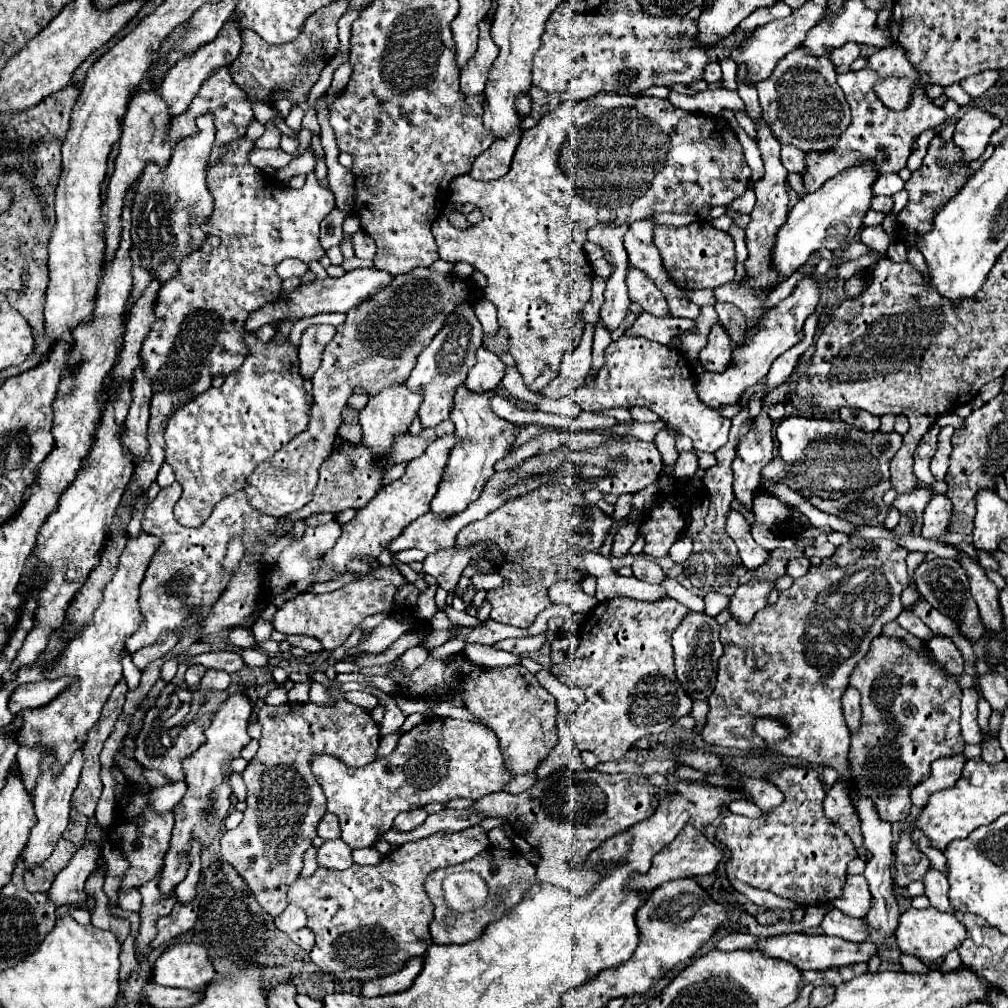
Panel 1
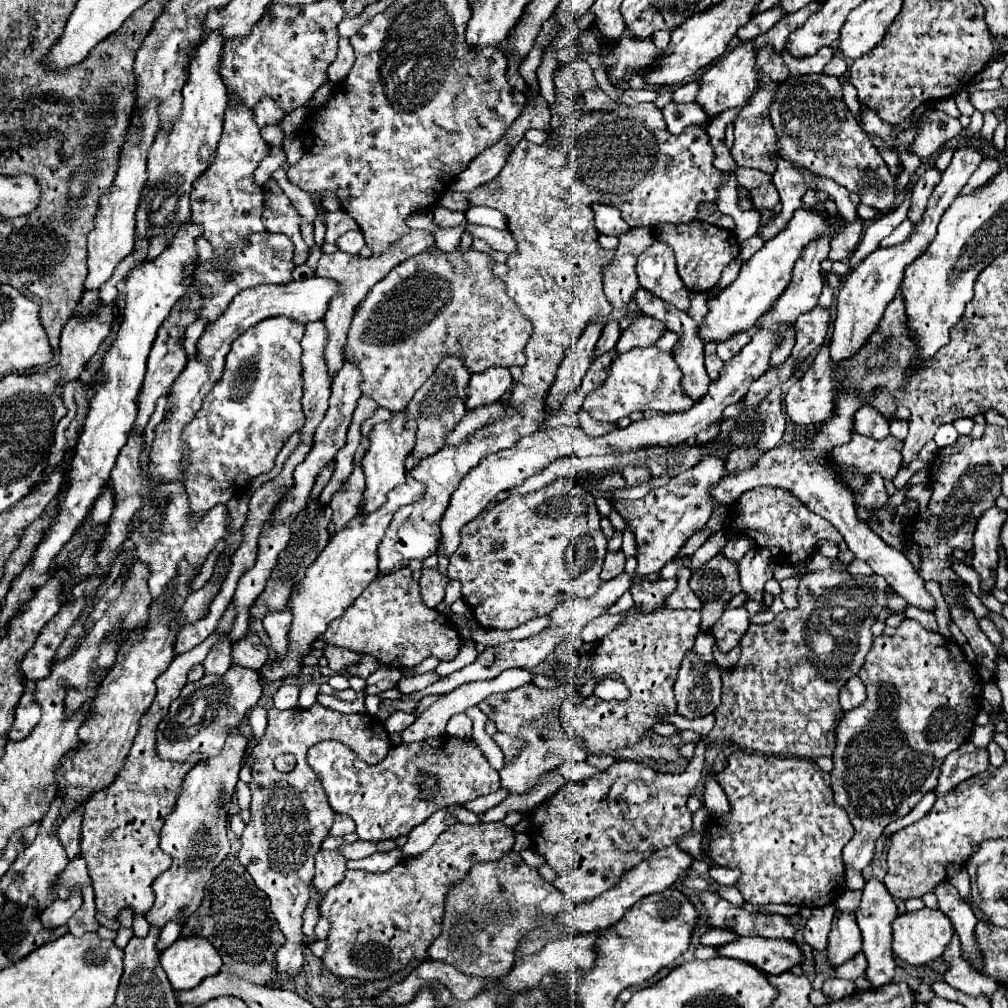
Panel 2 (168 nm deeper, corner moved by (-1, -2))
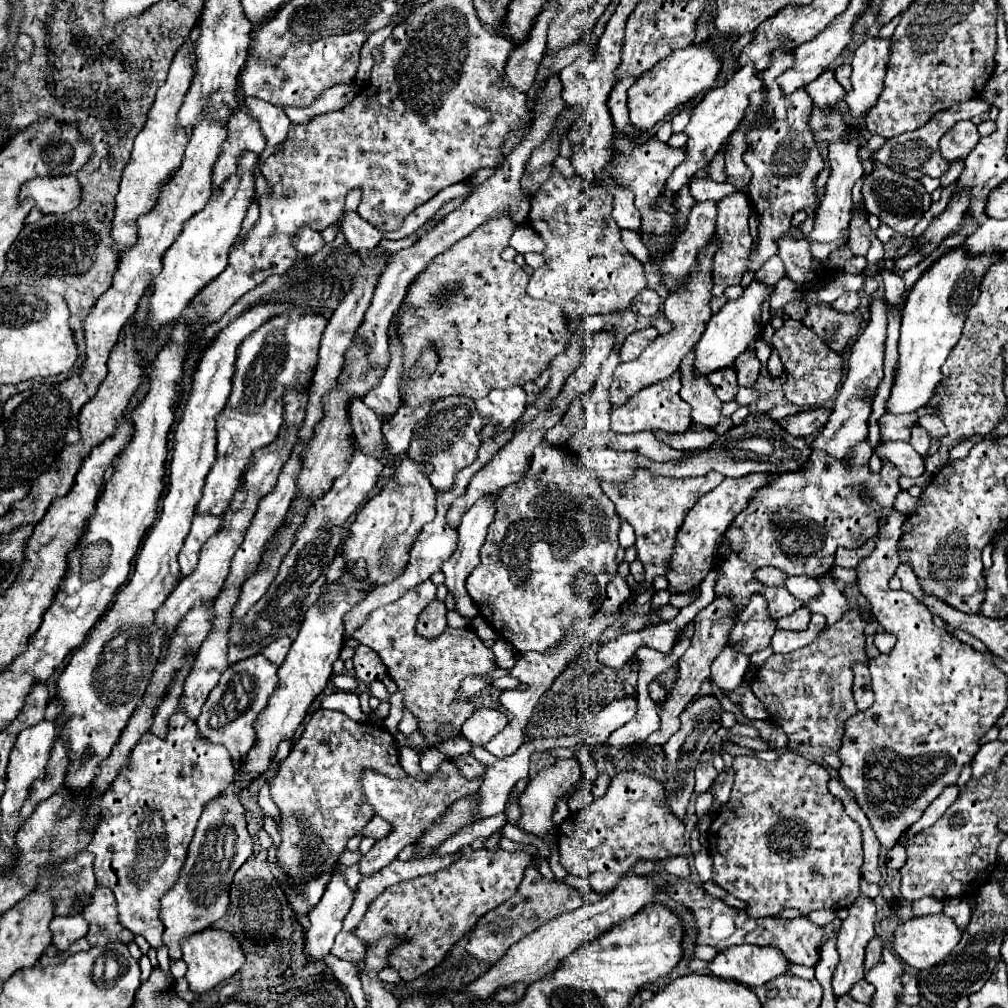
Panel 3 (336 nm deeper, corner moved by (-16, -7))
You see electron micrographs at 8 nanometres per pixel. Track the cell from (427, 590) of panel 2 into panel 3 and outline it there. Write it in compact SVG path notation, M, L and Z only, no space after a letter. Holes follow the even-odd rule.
M434 599L418 617L418 633L424 637L436 637L446 627L446 605L440 599Z

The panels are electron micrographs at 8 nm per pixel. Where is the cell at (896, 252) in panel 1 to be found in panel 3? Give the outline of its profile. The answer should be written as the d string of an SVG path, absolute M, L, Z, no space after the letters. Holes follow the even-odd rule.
M952 247L938 261L934 261L910 289L902 313L902 329L898 341L900 369L886 403L888 413L912 413L930 401L936 385L942 381L940 367L962 335L962 327L968 317L966 313L978 301L980 279L986 275L988 267L998 261L1002 261L1000 251L988 251L986 255L970 257L962 247Z

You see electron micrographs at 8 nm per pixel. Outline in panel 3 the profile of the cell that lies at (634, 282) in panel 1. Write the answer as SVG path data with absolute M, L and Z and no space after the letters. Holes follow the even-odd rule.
M690 351L680 363L680 373L682 373L680 397L692 407L694 425L716 427L720 423L722 401L716 399L716 393L712 391L708 377L704 379L696 379L696 375L692 377L692 359L694 359L694 351Z

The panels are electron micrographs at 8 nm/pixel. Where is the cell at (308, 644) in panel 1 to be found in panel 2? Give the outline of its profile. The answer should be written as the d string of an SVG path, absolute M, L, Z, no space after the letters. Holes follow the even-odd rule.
M329 644L325 648L325 658L329 660L329 668L333 672L341 672L341 670L347 670L349 666L359 664L361 654L357 654L353 650L347 650L347 648L341 648L341 646L331 646Z

